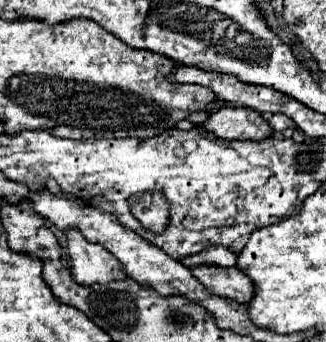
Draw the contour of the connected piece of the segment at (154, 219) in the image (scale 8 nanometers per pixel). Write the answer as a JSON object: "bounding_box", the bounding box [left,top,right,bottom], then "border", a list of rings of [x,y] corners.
{"bounding_box":[134,192,168,232],"border":[[[148,192],[144,194],[144,212],[134,212],[134,216],[140,220],[140,224],[150,232],[164,232],[168,224],[168,204],[166,198],[160,192]]]}

